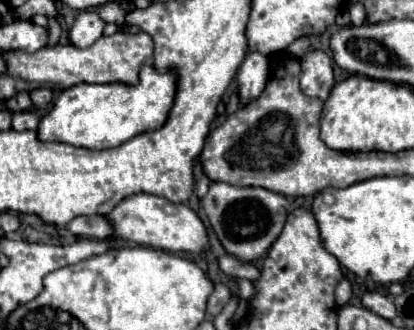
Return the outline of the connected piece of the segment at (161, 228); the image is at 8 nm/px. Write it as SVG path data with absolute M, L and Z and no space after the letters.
M138 193L126 197L108 217L114 221L114 229L118 229L118 239L126 239L136 245L184 253L204 253L210 249L202 219L188 205L174 205L158 195Z

